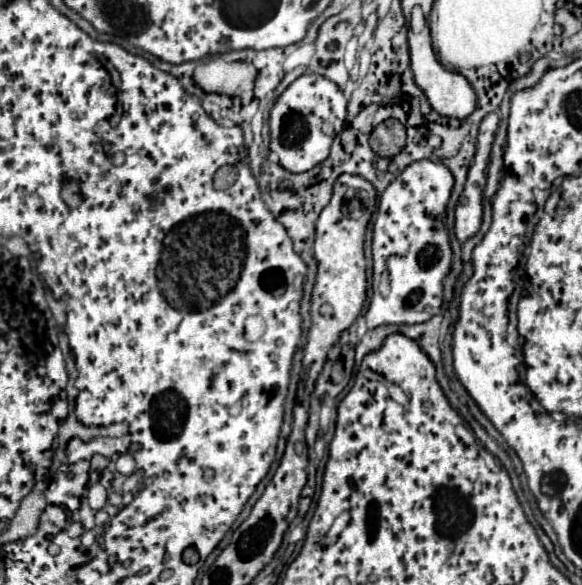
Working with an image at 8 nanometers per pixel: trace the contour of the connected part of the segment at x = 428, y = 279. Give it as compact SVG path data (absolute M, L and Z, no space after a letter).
M433 160L409 164L381 194L373 226L373 298L365 314L367 328L387 324L421 324L435 316L443 302L443 278L451 266L445 230L445 208L453 174Z

